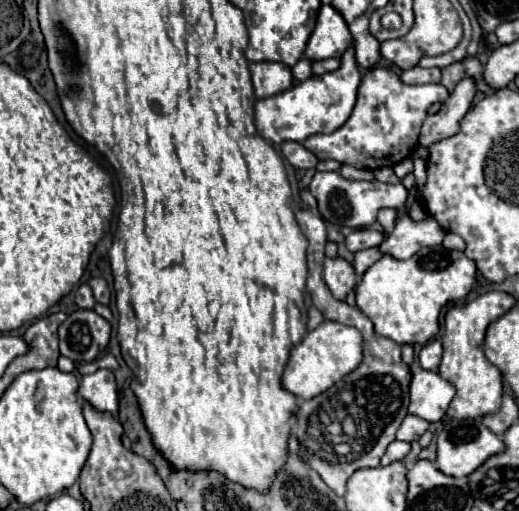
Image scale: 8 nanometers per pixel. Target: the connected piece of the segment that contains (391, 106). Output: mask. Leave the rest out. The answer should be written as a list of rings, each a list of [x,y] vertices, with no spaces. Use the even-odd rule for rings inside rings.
[[[387,68],[369,70],[359,86],[357,104],[349,120],[331,134],[313,134],[303,146],[311,150],[319,160],[337,160],[341,164],[355,166],[359,170],[375,170],[379,166],[395,166],[409,158],[417,148],[417,136],[421,122],[433,102],[447,100],[449,92],[443,84],[401,84],[399,76]]]

